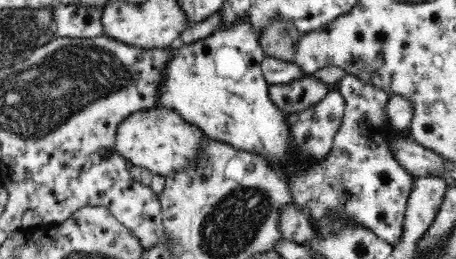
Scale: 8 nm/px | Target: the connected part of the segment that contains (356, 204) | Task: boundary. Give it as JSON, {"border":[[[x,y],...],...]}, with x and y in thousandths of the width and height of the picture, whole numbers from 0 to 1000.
{"border":[[[544,62],[520,66],[502,100],[491,100],[474,127],[386,185],[382,228],[364,266],[364,328],[355,336],[346,413],[386,425],[399,456],[434,483],[458,537],[498,552],[539,591],[555,591],[572,606],[605,668],[616,668],[616,683],[625,683],[640,776],[656,807],[675,815],[673,842],[689,896],[702,884],[702,861],[715,838],[730,838],[739,853],[761,853],[805,884],[833,919],[873,934],[906,676],[862,610],[849,564],[864,529],[895,533],[899,521],[895,498],[868,510],[851,475],[842,413],[853,371],[818,328],[803,328],[783,297],[759,286],[754,305],[743,313],[743,355],[759,386],[759,432],[746,502],[730,537],[726,579],[711,606],[667,618],[640,541],[632,436],[610,417],[590,378],[590,328],[572,278],[570,239],[577,224],[568,135],[553,100],[553,77]]]}

